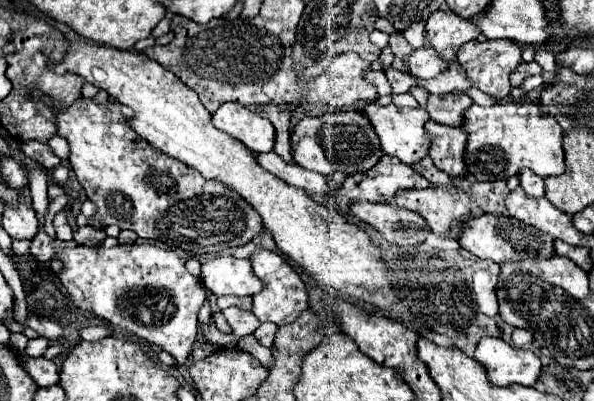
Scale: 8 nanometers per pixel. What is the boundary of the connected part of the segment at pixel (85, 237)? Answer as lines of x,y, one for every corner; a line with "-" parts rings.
77,227
73,233
73,239
77,245
87,245
87,247
95,247
101,245
105,241
105,231
103,229
93,229
93,227

